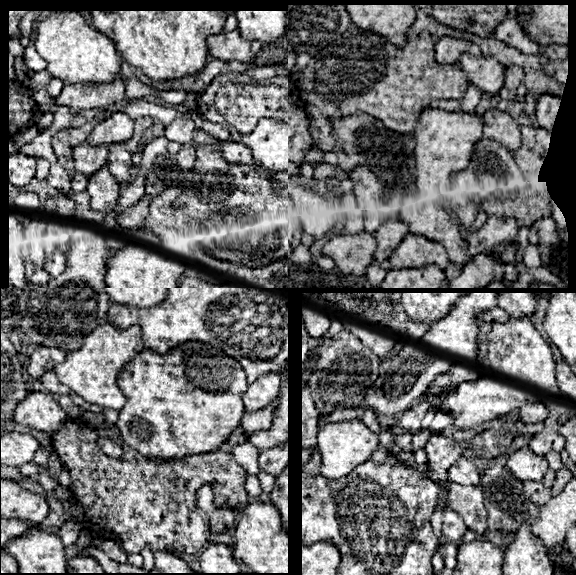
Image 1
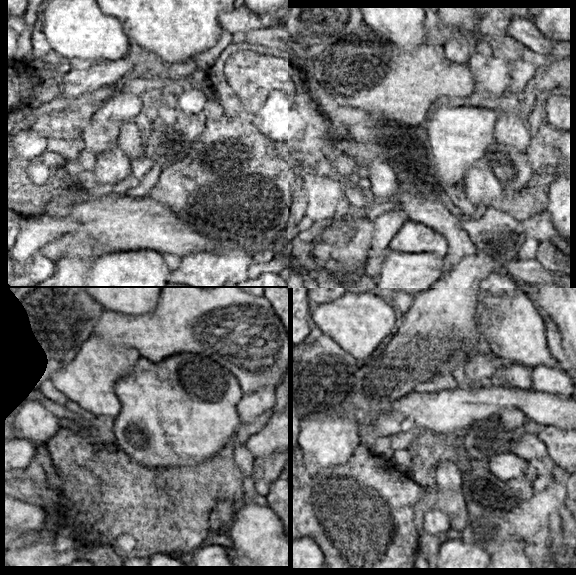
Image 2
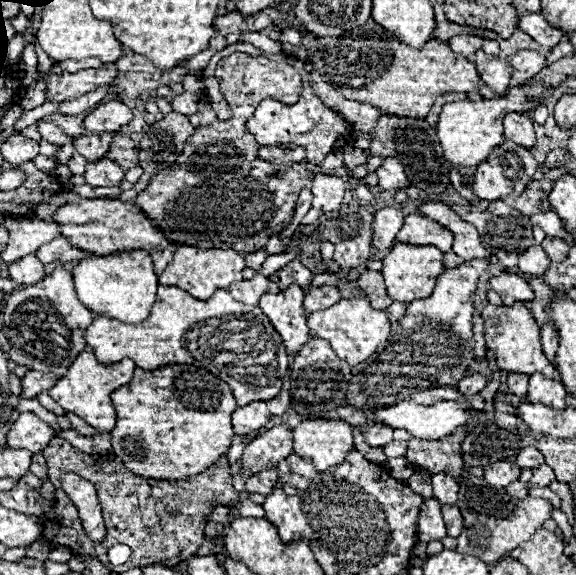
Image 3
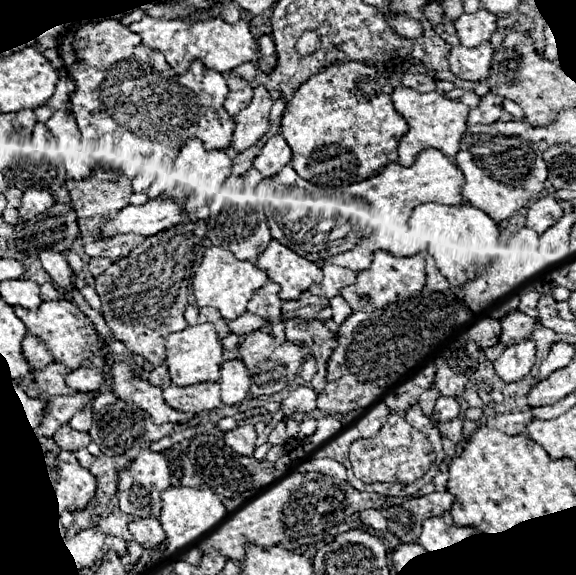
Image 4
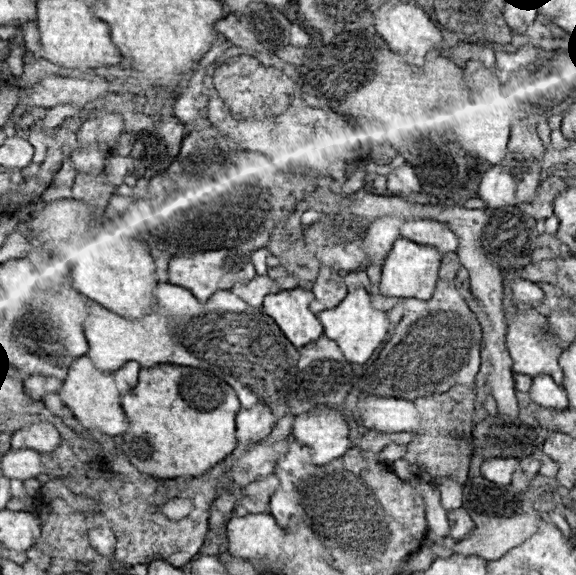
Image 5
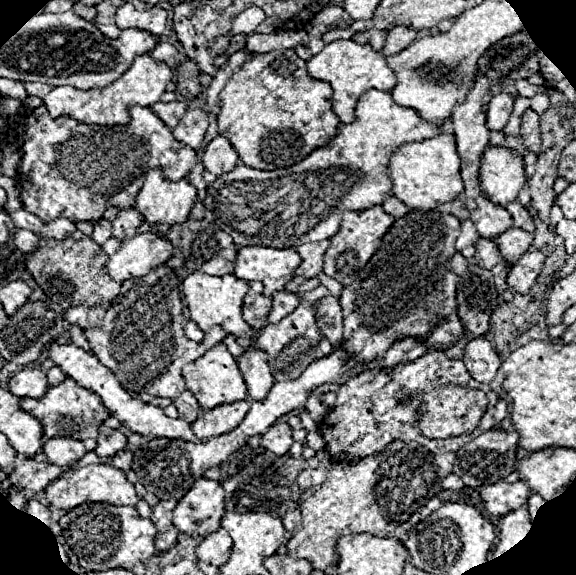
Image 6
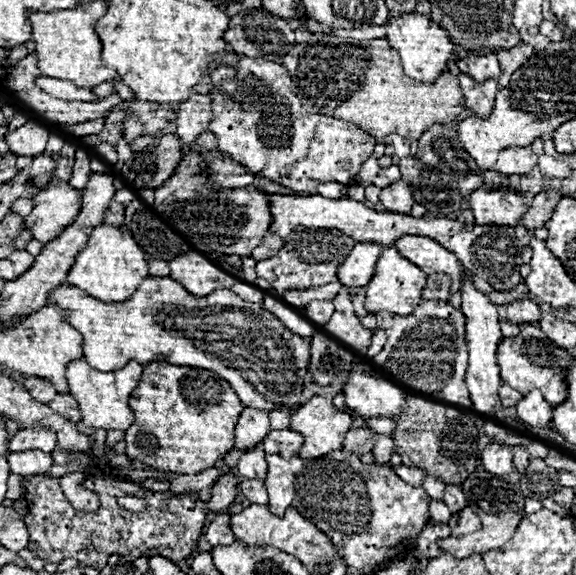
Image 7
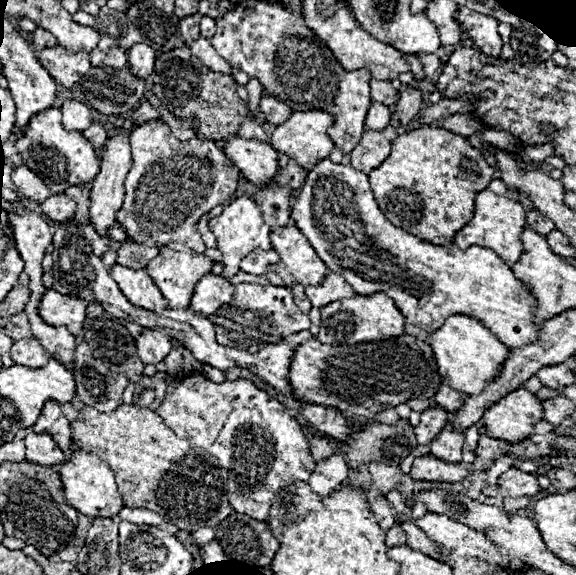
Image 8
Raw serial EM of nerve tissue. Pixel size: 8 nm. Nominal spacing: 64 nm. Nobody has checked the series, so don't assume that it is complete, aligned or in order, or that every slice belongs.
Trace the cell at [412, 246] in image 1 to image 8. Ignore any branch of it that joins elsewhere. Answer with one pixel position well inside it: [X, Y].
[137, 288]

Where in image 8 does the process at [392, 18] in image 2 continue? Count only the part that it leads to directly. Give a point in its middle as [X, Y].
[90, 486]

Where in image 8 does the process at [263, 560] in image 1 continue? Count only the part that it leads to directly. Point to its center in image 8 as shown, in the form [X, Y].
[324, 6]

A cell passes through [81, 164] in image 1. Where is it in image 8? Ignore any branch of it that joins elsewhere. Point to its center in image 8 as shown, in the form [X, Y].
[446, 446]

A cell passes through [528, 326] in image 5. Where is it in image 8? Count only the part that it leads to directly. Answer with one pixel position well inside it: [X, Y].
[63, 157]

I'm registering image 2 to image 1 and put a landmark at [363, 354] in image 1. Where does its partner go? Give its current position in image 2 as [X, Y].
[343, 357]

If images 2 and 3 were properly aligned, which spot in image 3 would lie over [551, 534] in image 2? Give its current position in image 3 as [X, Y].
[547, 542]

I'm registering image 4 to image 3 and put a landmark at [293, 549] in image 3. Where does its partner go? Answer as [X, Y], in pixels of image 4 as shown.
[183, 53]

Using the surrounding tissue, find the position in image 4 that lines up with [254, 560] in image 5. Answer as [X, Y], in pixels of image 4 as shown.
[219, 24]

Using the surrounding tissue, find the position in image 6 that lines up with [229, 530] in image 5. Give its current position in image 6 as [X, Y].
[166, 66]

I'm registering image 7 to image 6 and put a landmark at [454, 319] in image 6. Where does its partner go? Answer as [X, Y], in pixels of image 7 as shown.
[184, 160]

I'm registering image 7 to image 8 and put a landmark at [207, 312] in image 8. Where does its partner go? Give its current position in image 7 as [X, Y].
[354, 253]

